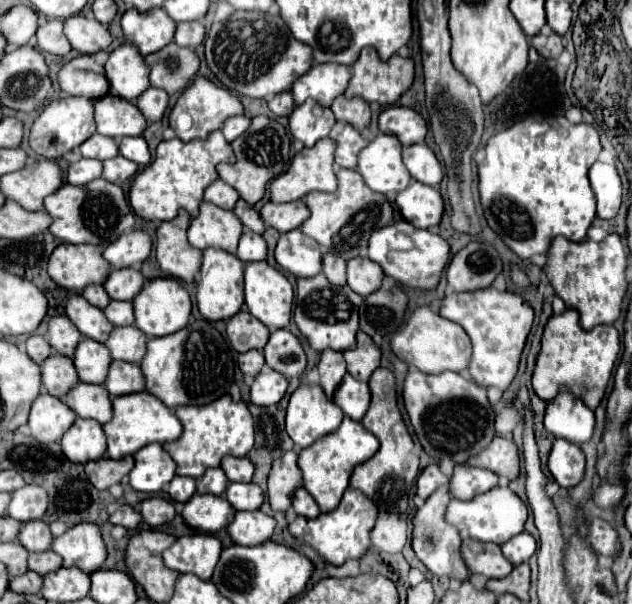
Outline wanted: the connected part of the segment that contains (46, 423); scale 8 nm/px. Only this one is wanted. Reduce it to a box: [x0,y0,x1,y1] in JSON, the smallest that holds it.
[29,393,75,443]

